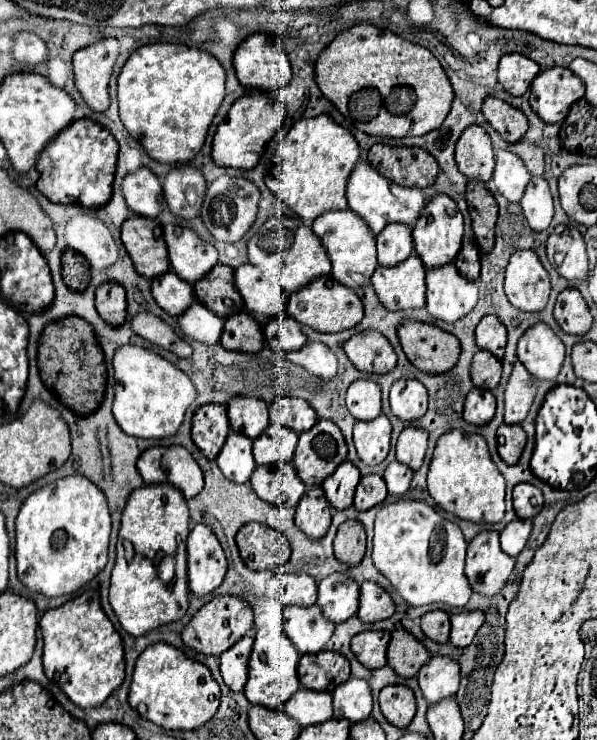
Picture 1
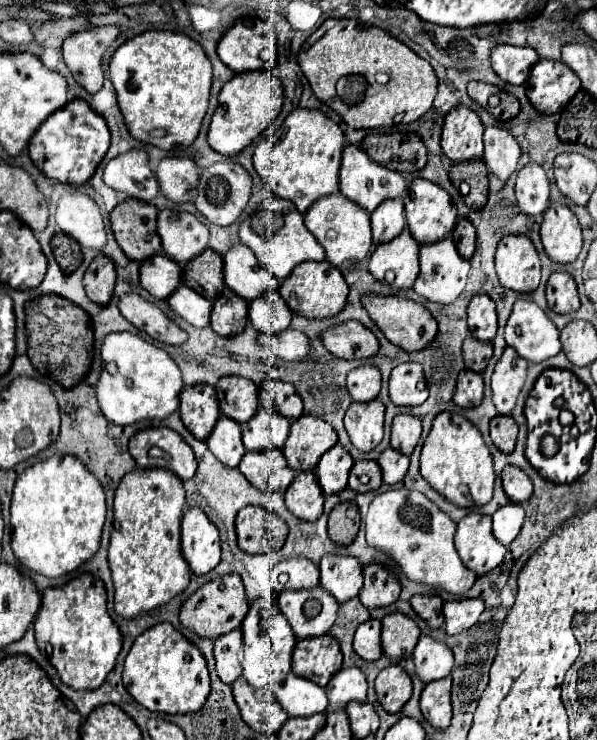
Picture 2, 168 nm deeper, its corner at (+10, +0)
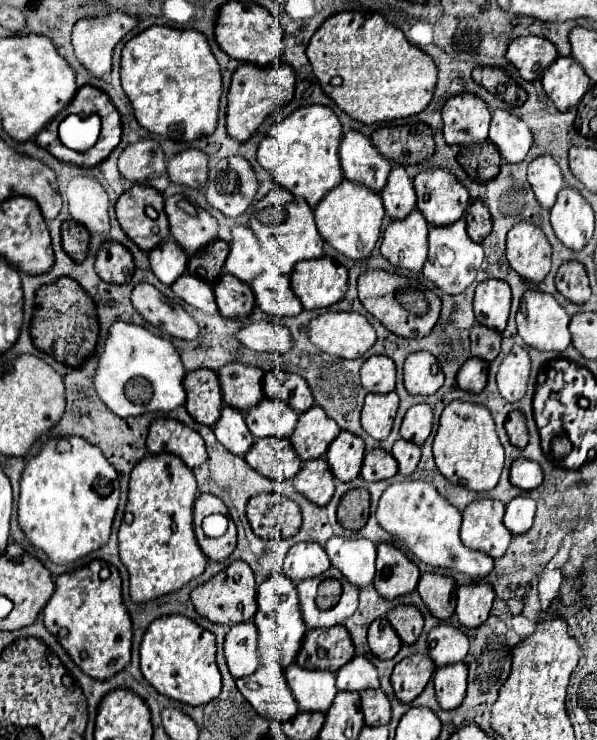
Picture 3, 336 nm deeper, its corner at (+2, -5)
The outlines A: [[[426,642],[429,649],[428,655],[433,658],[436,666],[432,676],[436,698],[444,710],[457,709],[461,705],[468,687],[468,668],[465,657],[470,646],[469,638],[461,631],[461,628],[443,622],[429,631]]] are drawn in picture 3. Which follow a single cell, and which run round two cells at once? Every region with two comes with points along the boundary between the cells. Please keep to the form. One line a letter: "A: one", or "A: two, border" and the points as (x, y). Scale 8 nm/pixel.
A: two, border (464, 660), (458, 660), (436, 668)

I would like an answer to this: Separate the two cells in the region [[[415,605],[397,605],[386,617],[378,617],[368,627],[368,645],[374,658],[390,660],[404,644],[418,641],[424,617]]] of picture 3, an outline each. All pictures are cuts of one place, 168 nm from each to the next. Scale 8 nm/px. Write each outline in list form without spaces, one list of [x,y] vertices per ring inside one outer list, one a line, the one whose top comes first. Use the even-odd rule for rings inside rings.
[[[402,604],[391,609],[386,619],[397,631],[403,644],[412,644],[416,643],[422,634],[424,617],[421,614],[415,605]]]
[[[378,617],[369,624],[368,645],[375,659],[390,660],[396,657],[404,644],[386,617]]]

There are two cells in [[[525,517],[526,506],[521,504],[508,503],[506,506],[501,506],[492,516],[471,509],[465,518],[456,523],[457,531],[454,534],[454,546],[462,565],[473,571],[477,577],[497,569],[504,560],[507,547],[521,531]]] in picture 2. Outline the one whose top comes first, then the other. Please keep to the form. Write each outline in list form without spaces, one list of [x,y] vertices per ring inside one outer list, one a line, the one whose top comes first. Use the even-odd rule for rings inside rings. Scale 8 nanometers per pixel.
[[[508,503],[492,514],[492,532],[496,541],[508,547],[521,531],[526,517],[526,506]]]
[[[471,509],[456,526],[454,546],[466,569],[480,577],[501,565],[507,547],[493,537],[492,516]]]

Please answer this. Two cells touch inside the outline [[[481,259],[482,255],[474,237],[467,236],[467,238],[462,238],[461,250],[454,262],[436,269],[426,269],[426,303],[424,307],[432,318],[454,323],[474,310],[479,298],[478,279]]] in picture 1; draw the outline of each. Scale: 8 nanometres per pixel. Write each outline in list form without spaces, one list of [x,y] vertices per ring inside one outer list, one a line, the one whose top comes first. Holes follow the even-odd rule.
[[[472,236],[462,238],[461,250],[458,257],[455,257],[454,264],[459,272],[468,280],[478,281],[480,276],[482,255],[480,249]]]
[[[454,262],[436,269],[426,269],[424,307],[434,319],[447,323],[458,322],[474,310],[478,293],[478,281],[464,278]]]

